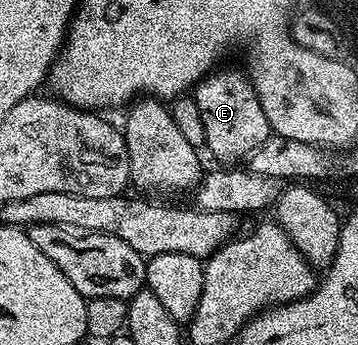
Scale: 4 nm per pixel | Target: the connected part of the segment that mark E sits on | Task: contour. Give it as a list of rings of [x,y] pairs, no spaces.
[[[221,66],[204,76],[203,80],[194,88],[194,98],[198,109],[202,113],[202,125],[206,128],[206,147],[212,150],[216,159],[221,159],[221,164],[236,165],[239,161],[247,160],[262,141],[266,141],[269,135],[273,134],[270,121],[266,121],[266,113],[262,113],[262,105],[258,93],[252,87],[252,81],[243,70],[235,71],[232,67]]]

